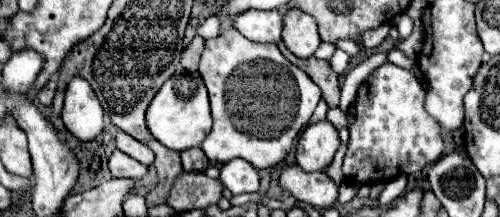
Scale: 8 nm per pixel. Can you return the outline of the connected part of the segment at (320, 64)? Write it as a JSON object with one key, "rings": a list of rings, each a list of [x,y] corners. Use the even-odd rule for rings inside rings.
{"rings":[[[280,42],[278,48],[285,58],[288,58],[294,66],[302,68],[318,84],[318,88],[322,90],[322,98],[326,100],[328,108],[336,108],[340,104],[340,82],[338,82],[340,76],[330,68],[328,60],[318,60],[316,56],[310,56],[306,60],[296,58],[296,56],[292,56],[292,52],[286,52],[284,42]]]}

